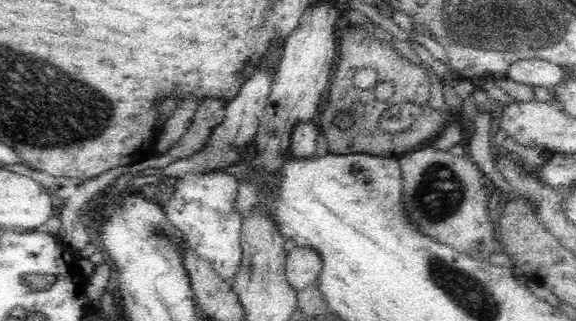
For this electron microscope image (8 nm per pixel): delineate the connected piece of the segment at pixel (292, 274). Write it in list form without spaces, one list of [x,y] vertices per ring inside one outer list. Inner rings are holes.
[[[294,247],[287,252],[285,276],[292,289],[302,291],[317,279],[321,269],[320,254],[313,247]]]

